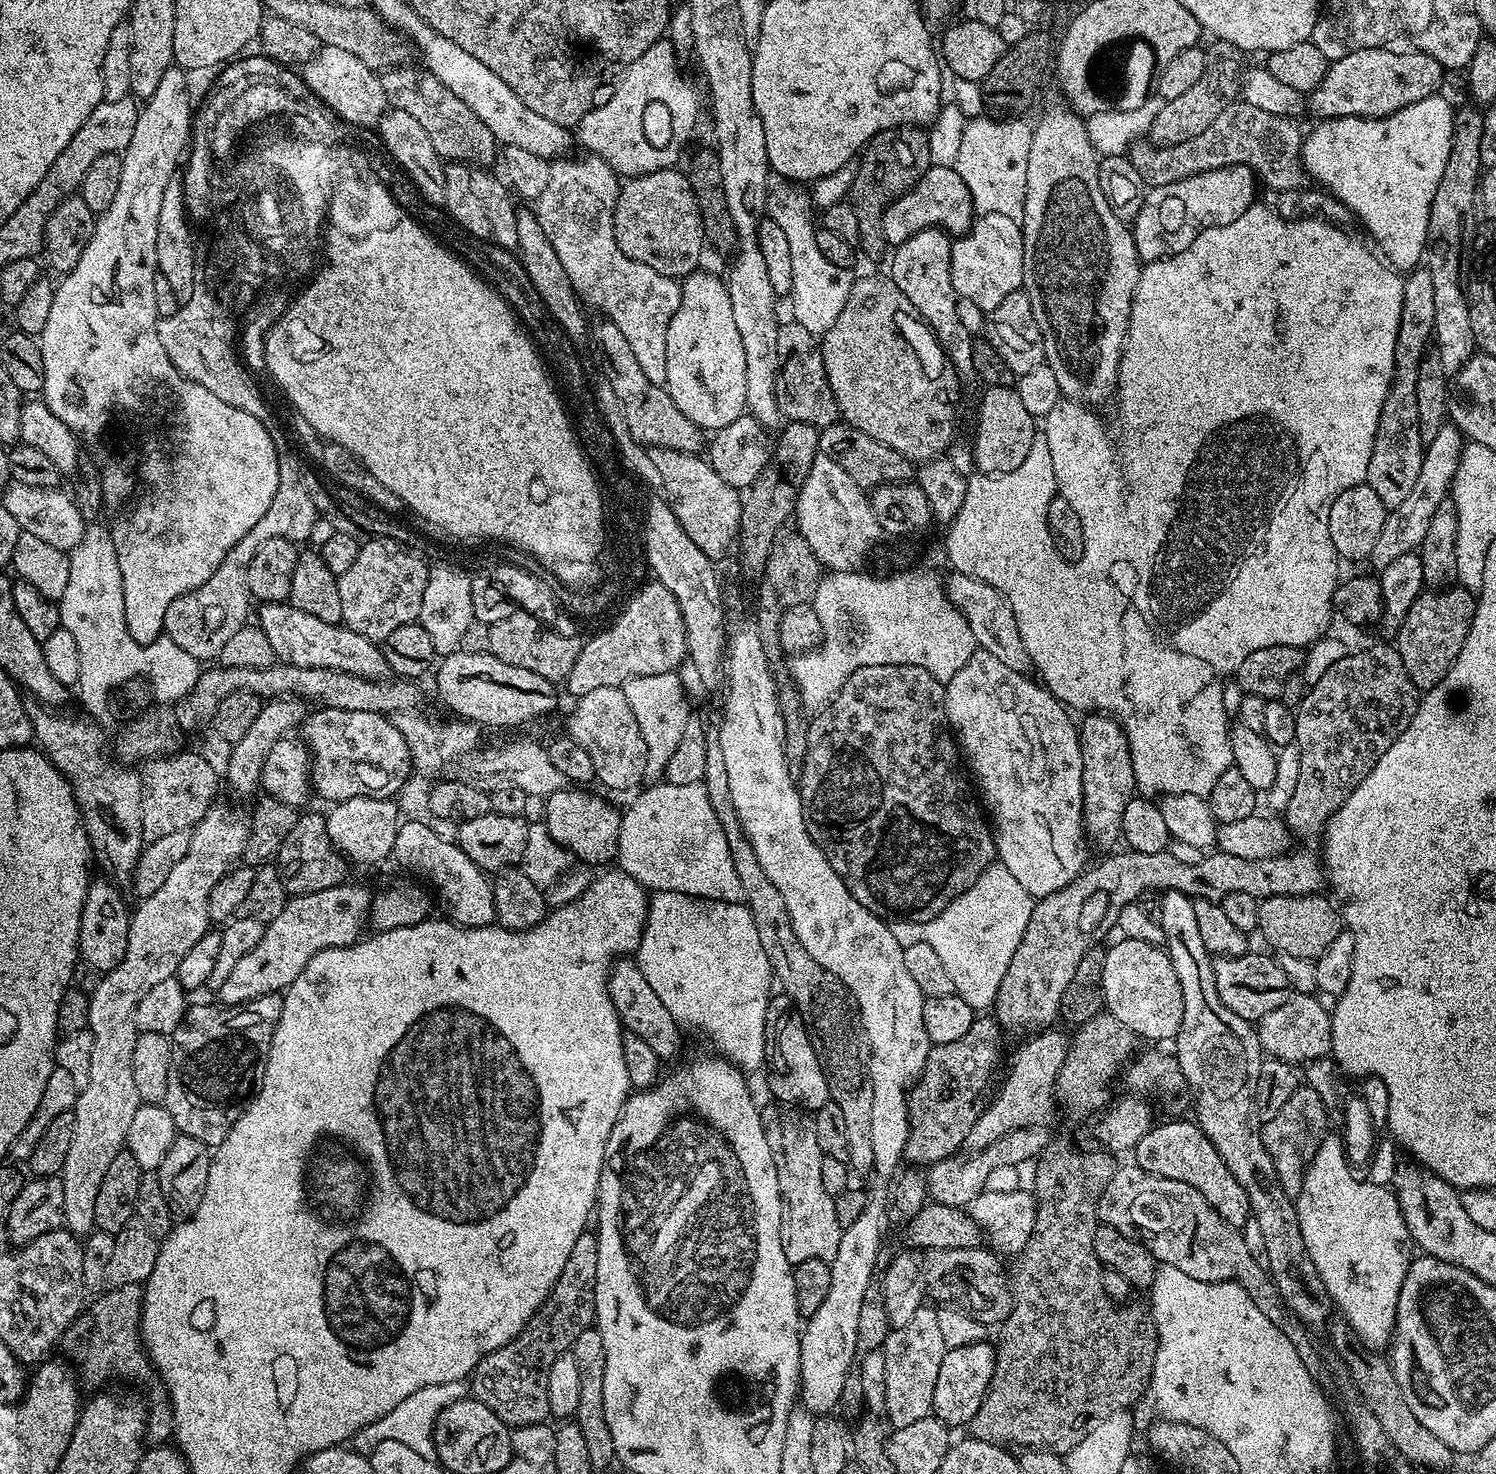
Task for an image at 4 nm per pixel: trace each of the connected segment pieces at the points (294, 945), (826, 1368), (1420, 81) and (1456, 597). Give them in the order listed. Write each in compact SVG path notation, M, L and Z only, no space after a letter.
M337 883L335 888L327 888L321 892L311 892L309 896L294 896L287 901L285 908L272 921L266 924L264 934L258 946L241 958L240 980L288 980L291 984L306 970L310 958L327 948L345 948L356 943L365 935L372 915L373 889L363 888L360 884Z
M831 1276L830 1291L826 1294L826 1298L822 1302L822 1306L816 1308L814 1313L811 1315L810 1324L805 1325L805 1328L801 1331L800 1337L800 1387L798 1389L798 1394L800 1397L800 1402L803 1407L808 1408L813 1414L828 1414L831 1413L832 1409L837 1402L843 1399L845 1382L848 1380L848 1373L853 1369L854 1364L852 1364L854 1358L857 1359L858 1353L856 1350L857 1346L857 1328L858 1319L861 1317L862 1306L864 1305L865 1292L869 1285L873 1283L874 1278L871 1276Z
M1358 48L1349 50L1342 58L1329 63L1320 85L1310 93L1312 108L1324 118L1334 116L1389 116L1414 102L1422 102L1428 96L1441 91L1440 79L1446 76L1445 69L1430 54L1415 50L1387 48Z
M1452 586L1421 592L1395 629L1396 652L1400 655L1400 664L1404 667L1409 682L1421 690L1442 682L1442 678L1458 658L1462 642L1466 642L1466 634L1476 613L1476 596L1473 593L1459 586L1448 587Z

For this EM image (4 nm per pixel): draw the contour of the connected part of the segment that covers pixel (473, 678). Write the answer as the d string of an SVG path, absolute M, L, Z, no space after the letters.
M461 650L443 657L444 665L436 676L436 688L446 707L457 717L488 728L516 728L539 716L548 716L556 708L557 685L534 670L522 670L502 662L487 650Z

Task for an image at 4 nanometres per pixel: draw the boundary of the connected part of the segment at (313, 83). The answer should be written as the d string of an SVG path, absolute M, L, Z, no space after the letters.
M322 46L309 60L303 61L302 77L306 86L322 103L332 108L345 122L355 126L379 125L390 104L382 90L379 75L370 66L366 66L362 58L350 54L350 50Z

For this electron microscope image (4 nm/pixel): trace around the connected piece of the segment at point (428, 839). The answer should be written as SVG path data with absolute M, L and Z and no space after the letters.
M405 819L395 839L393 857L404 867L424 876L446 899L451 919L464 927L480 928L495 921L497 917L493 902L493 883L464 850L444 838L420 820Z

